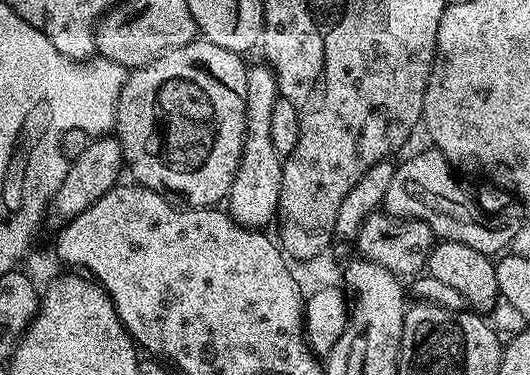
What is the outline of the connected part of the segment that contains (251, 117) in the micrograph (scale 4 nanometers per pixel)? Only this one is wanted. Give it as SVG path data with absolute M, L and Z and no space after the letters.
M267 65L261 67L248 67L246 73L246 129L244 130L244 148L240 158L240 168L236 170L234 181L228 190L226 200L226 210L232 216L232 222L240 223L244 227L253 229L267 228L267 223L273 222L280 205L280 194L282 193L282 173L284 165L282 156L274 149L274 144L270 141L270 120L274 105L280 100L280 86L276 80L276 75L272 68Z

